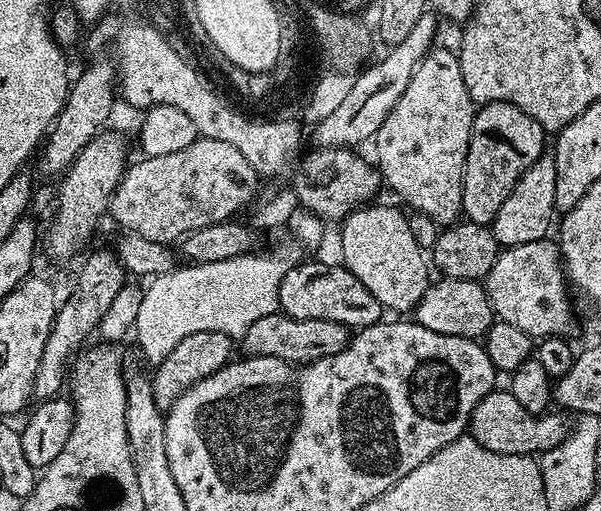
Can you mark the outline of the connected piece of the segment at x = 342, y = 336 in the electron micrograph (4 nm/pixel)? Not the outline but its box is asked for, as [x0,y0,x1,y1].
[239,312,350,363]

